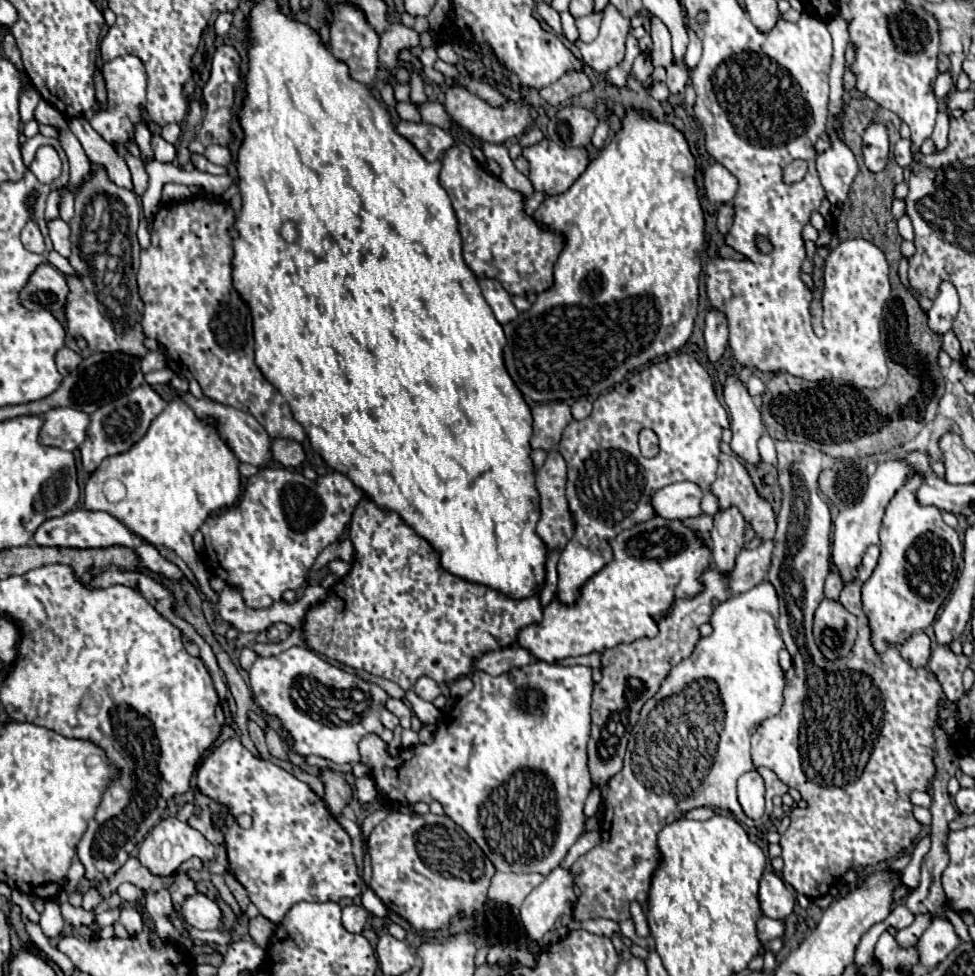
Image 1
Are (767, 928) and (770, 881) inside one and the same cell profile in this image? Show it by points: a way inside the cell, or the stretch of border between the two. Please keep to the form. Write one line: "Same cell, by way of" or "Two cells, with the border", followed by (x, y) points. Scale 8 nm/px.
Two cells, with the border (761, 916), (766, 916), (770, 919), (775, 919), (778, 921), (785, 921)

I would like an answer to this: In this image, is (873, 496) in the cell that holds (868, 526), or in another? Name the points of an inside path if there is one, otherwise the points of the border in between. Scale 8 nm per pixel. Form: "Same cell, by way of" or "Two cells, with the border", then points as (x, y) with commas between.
Same cell, by way of (869, 511)

